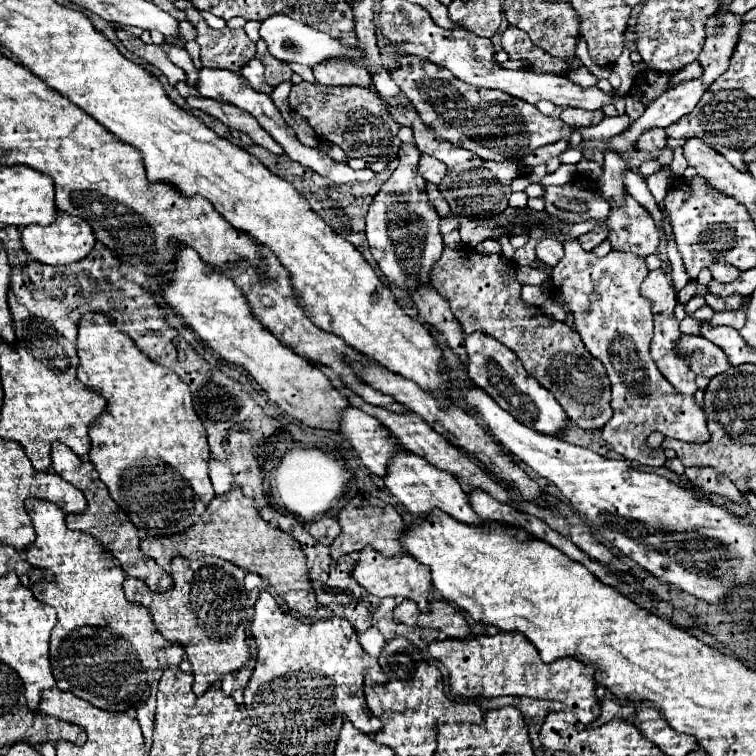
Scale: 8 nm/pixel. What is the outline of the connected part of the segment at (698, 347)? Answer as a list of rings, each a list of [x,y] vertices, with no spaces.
[[[682,336],[678,348],[680,352],[686,354],[686,360],[690,362],[694,374],[714,378],[716,374],[722,374],[730,366],[726,354],[716,344],[702,336]]]

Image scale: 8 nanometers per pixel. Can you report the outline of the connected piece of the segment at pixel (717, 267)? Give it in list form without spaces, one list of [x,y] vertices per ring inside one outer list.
[[[714,262],[708,266],[708,270],[712,272],[712,278],[718,282],[732,282],[732,280],[736,280],[736,276],[740,276],[740,270],[732,268],[732,264],[726,264],[726,262],[722,262],[722,264]]]

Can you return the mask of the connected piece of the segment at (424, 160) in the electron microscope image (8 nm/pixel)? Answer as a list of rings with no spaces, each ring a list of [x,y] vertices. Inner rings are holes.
[[[422,154],[422,158],[420,158],[420,166],[418,166],[418,172],[422,174],[422,178],[424,178],[426,182],[440,184],[440,180],[444,178],[446,168],[444,168],[444,164],[442,164],[440,160],[436,160],[436,158],[428,156],[428,154]]]

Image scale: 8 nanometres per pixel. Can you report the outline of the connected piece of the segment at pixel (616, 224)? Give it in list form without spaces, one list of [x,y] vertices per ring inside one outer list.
[[[630,194],[626,196],[624,204],[612,206],[608,220],[612,228],[608,242],[614,250],[634,252],[644,258],[656,252],[660,244],[660,232],[648,210]]]

